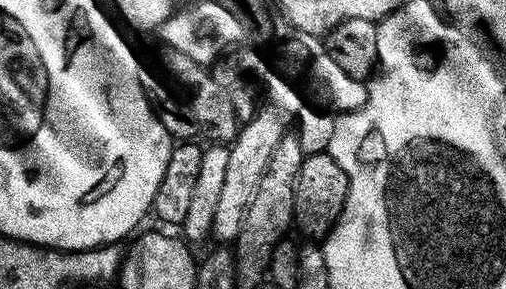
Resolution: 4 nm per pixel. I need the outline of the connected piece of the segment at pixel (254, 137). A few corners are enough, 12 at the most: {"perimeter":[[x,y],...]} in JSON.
{"perimeter":[[267,79],[228,146],[211,237],[232,244],[278,140],[306,98]]}

